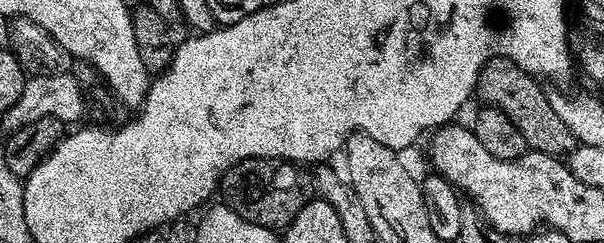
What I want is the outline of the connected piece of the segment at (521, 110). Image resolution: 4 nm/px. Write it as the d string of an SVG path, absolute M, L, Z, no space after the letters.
M492 58L486 66L479 69L479 78L475 81L474 97L480 98L480 103L496 106L509 120L513 120L515 127L525 136L528 150L536 150L542 154L566 156L575 149L577 141L573 132L565 126L564 121L553 112L547 99L548 91L539 87L540 79L536 75L528 74L519 65L508 58Z

